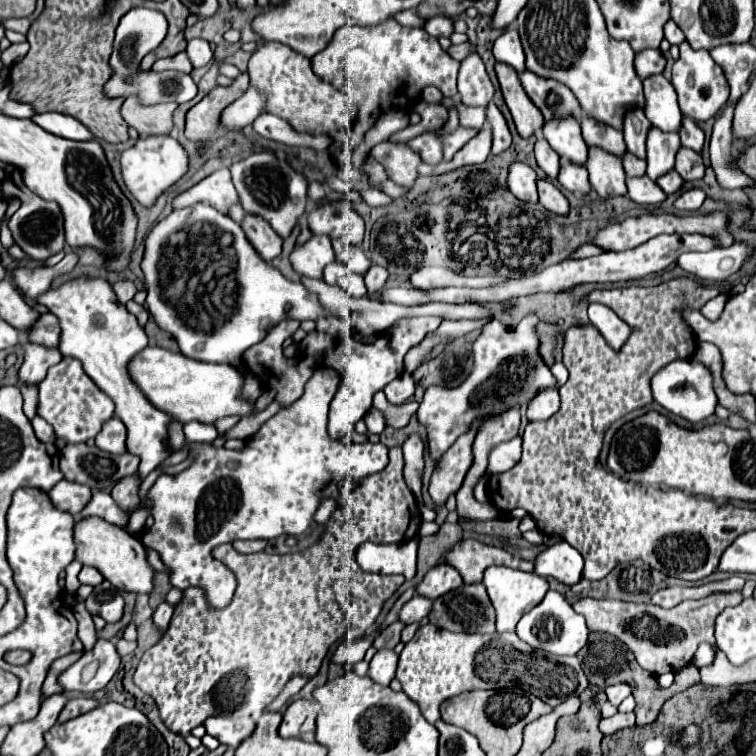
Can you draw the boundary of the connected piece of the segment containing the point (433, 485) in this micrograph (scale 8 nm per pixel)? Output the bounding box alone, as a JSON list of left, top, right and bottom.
[430,426,478,504]

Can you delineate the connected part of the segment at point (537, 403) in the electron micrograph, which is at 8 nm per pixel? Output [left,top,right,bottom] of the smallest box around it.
[526,388,560,422]

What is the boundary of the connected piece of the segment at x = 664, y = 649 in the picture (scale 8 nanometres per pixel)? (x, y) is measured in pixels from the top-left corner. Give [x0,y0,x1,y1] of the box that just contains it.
[574,592,742,676]

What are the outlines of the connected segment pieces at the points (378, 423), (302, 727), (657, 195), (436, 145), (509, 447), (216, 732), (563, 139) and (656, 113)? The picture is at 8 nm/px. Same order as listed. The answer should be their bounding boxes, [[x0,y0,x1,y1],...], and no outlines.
[[364,408,386,436],[280,698,318,738],[626,178,666,204],[406,132,442,164],[488,434,522,474],[204,716,256,748],[542,118,586,164],[642,74,682,132]]

